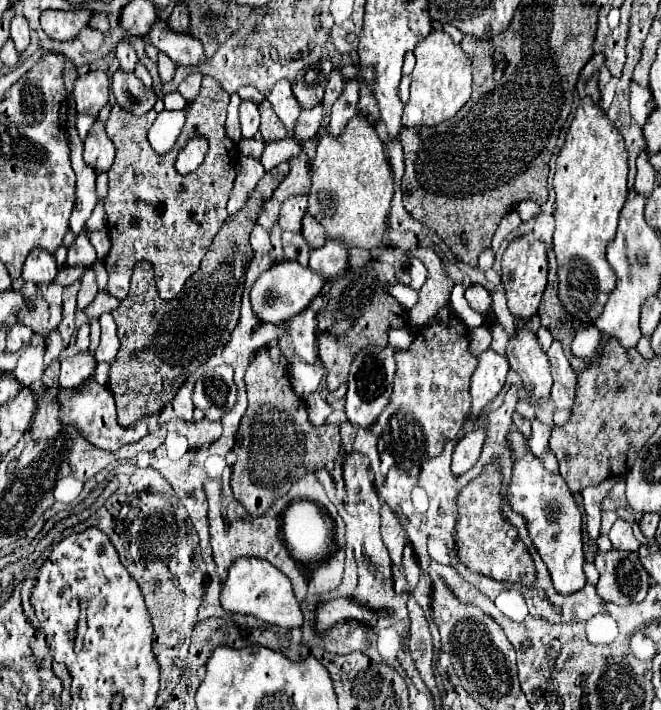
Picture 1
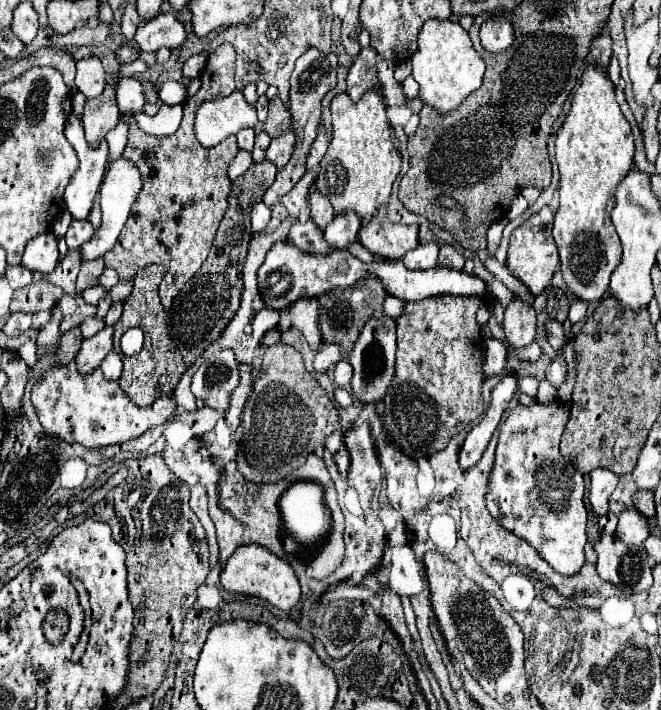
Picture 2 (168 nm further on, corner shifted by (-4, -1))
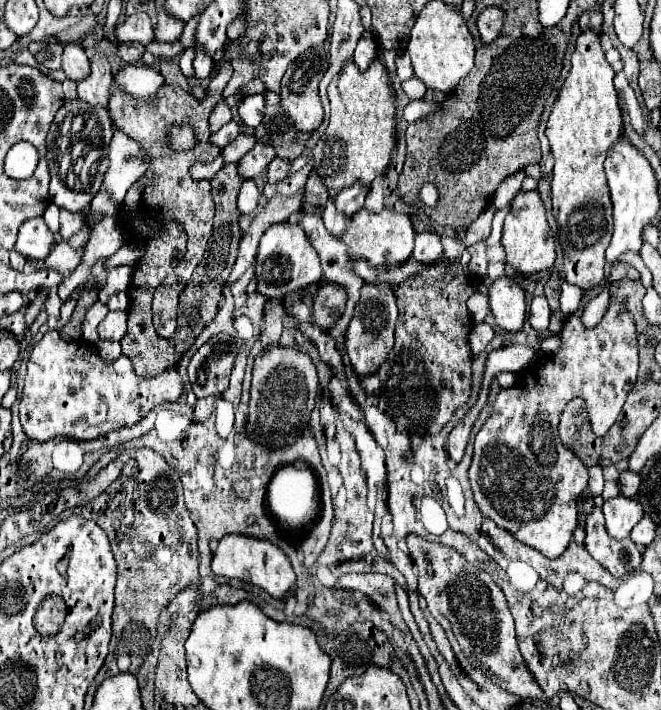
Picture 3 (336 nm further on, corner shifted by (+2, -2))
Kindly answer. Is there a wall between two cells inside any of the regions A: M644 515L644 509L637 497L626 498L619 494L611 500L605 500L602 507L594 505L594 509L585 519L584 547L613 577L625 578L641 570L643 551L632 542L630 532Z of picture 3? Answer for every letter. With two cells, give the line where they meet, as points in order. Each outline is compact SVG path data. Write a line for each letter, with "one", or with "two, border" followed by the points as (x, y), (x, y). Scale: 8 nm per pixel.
A: two, border (601, 507), (605, 530), (612, 537), (629, 537)

